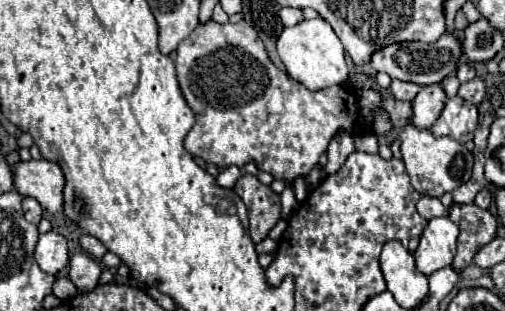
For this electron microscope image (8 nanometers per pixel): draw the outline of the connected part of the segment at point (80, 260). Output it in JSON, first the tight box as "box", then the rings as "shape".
{"box":[70,251,102,291],"shape":[[[80,251],[70,257],[70,281],[80,291],[92,291],[98,285],[100,273],[102,273],[102,267],[88,253]]]}

